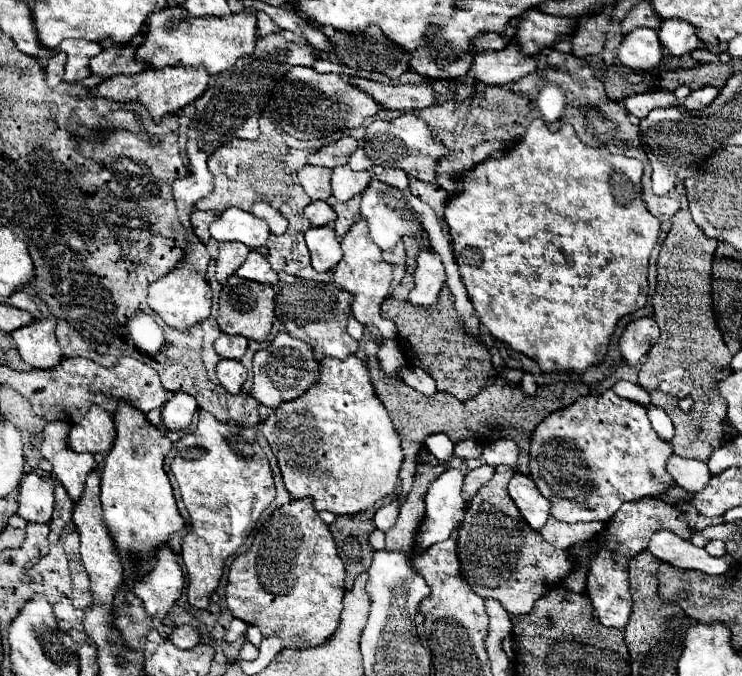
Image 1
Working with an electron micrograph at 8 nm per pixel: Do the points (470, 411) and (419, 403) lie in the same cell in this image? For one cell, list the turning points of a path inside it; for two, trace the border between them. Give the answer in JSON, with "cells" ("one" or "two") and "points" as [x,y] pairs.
{"cells":"one","points":[[442,419]]}

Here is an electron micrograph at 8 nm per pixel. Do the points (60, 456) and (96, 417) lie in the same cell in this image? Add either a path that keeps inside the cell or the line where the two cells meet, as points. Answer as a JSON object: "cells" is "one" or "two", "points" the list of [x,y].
{"cells":"two","points":[[70,425],[70,430],[68,431],[67,436],[68,449],[70,449],[72,453],[89,453],[94,454],[98,457]]}

